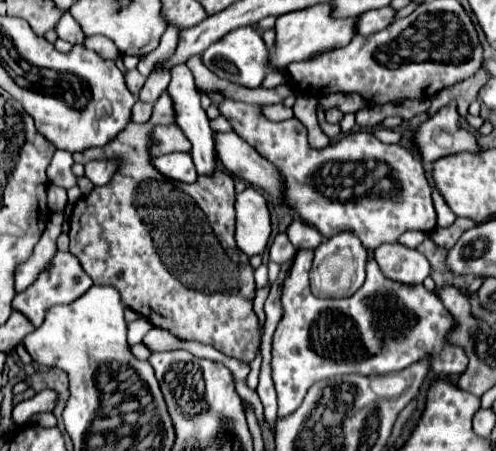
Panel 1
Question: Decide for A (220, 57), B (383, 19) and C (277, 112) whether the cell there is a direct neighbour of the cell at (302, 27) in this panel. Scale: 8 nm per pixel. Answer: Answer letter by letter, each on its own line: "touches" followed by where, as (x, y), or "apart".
A: touches (268, 61)
B: touches (354, 26)
C: apart

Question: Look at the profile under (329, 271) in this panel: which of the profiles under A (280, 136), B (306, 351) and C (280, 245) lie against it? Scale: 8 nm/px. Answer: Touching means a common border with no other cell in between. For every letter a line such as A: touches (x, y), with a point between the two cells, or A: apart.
A: touches (349, 232)
B: touches (345, 296)
C: apart

